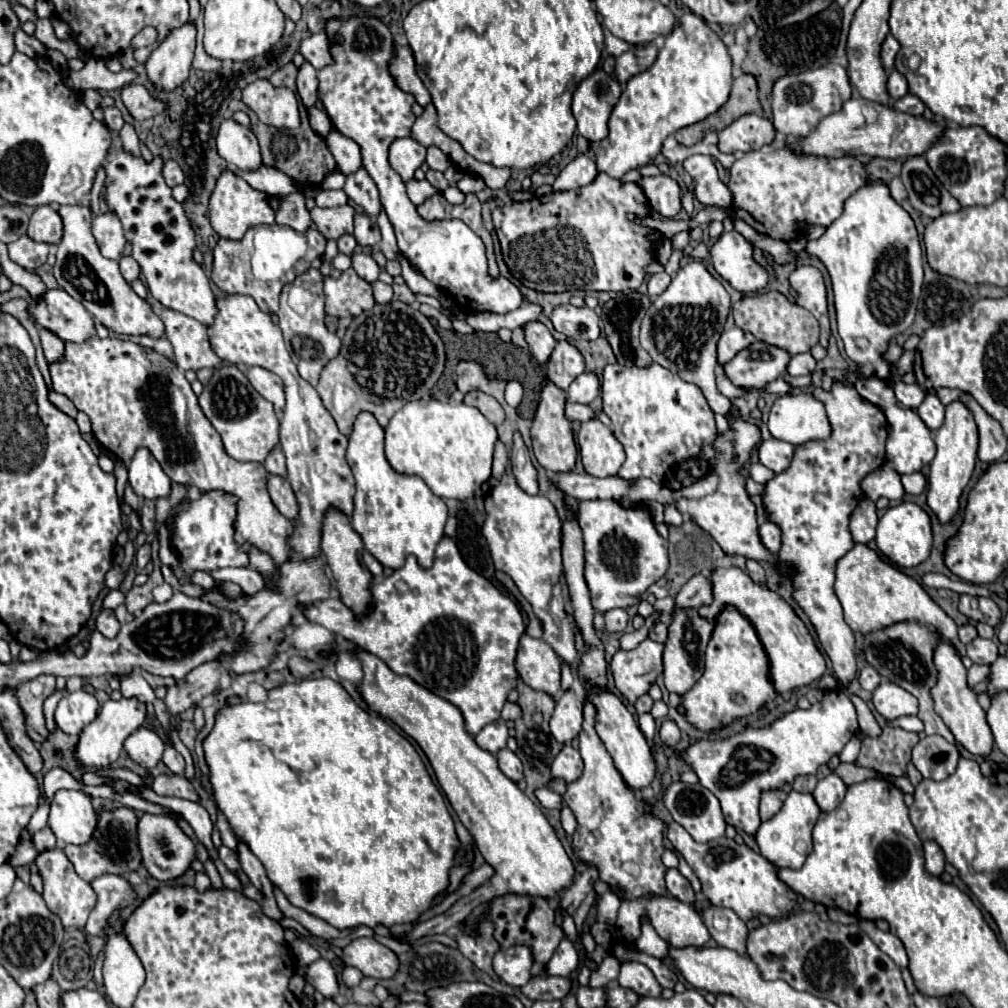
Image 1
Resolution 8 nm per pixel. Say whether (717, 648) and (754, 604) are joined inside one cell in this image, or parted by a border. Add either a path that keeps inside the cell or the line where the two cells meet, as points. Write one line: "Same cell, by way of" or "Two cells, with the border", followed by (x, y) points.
Two cells, with the border (714, 621), (719, 612), (728, 605), (740, 610), (751, 621), (769, 657), (770, 677), (775, 690), (779, 694)

